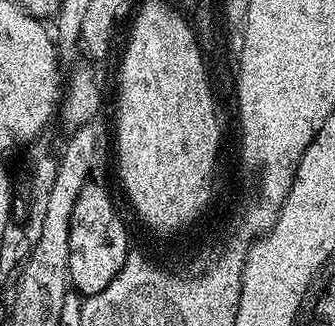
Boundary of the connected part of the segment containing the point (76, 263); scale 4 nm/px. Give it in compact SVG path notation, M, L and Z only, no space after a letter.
M88 182L77 201L74 202L73 214L70 215L70 252L68 254L68 274L70 284L81 297L93 296L110 282L122 270L130 255L128 249L128 228L122 217L116 213L108 192L100 184Z

